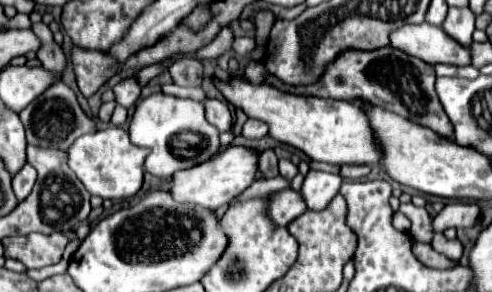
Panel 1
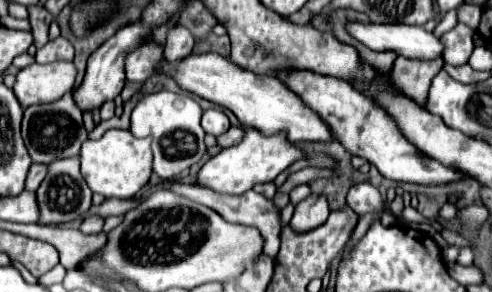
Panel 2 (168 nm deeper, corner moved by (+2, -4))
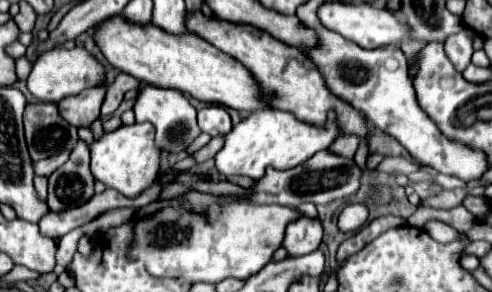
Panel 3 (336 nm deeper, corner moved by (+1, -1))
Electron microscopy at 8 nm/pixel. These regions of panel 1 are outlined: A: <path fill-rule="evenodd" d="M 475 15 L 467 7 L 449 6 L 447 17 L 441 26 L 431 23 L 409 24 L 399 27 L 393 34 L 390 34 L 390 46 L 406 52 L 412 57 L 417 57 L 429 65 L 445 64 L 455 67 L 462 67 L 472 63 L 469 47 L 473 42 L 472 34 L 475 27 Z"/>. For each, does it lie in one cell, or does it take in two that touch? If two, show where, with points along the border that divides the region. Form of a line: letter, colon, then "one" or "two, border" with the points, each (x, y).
A: two, border (441, 26), (450, 37), (468, 47)

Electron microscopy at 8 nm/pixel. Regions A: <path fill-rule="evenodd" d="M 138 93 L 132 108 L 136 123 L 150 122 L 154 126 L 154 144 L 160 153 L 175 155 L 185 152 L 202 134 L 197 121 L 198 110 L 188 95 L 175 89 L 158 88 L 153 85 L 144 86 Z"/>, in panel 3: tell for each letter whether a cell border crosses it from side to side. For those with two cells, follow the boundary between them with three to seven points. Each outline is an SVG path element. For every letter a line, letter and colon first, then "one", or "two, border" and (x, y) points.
A: one

